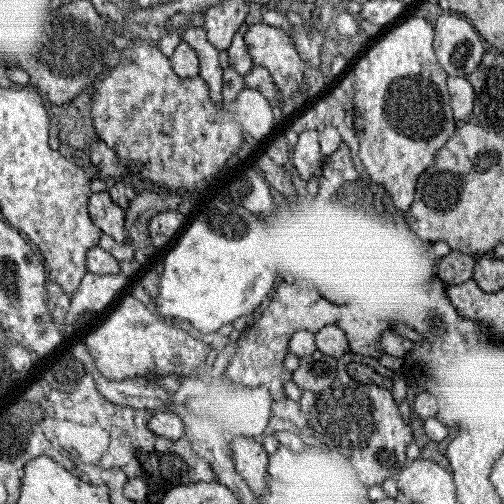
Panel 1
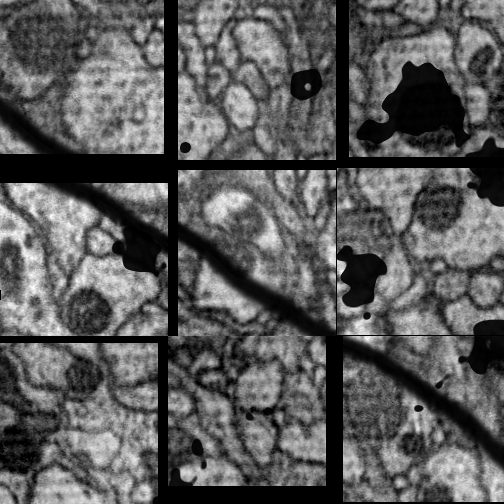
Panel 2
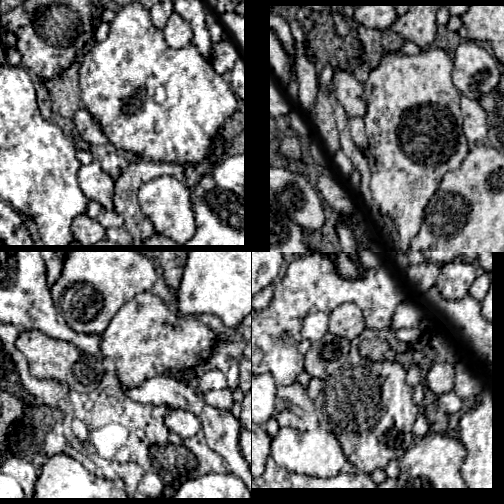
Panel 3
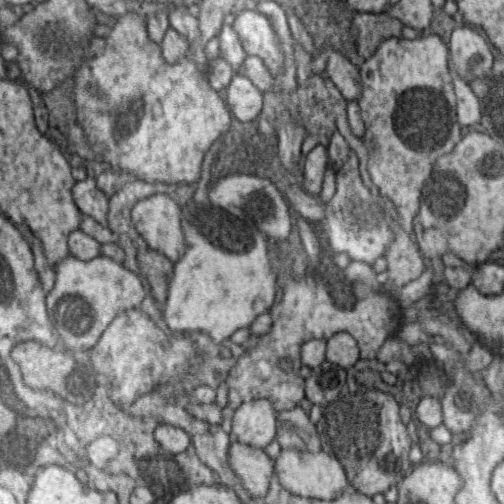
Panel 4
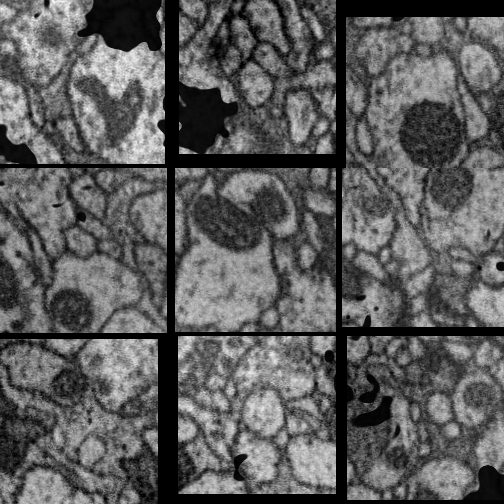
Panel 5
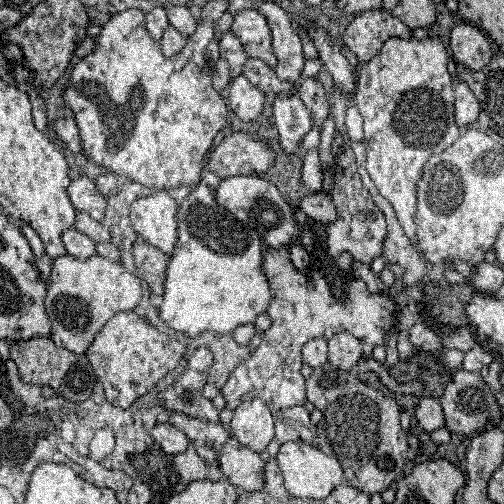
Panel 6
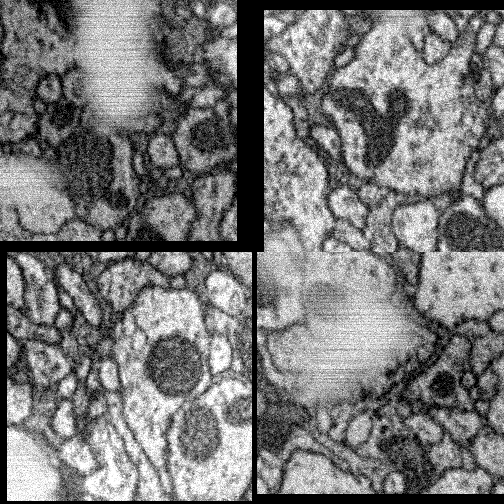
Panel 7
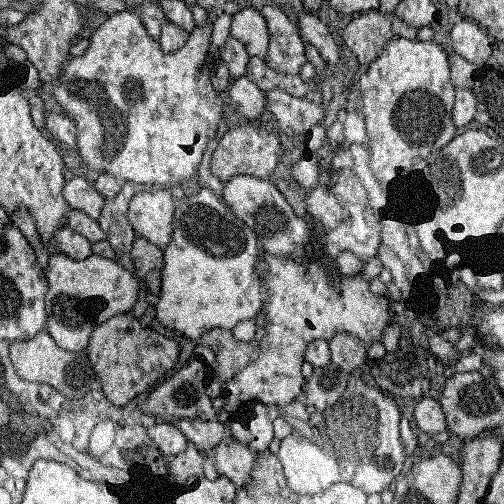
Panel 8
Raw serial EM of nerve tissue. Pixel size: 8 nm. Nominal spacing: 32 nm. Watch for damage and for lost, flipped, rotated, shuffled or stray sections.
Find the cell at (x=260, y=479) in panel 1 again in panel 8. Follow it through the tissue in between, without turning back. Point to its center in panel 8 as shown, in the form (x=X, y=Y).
(x=234, y=460)

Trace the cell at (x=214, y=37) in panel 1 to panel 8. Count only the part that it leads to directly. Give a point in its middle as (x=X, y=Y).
(x=145, y=115)

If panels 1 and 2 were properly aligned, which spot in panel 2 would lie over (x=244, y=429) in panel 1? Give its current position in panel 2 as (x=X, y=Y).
(x=256, y=404)

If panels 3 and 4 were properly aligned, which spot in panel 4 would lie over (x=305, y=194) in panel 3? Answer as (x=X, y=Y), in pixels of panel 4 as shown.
(x=271, y=200)

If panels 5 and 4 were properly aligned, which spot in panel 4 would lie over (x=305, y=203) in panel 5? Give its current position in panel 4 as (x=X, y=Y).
(x=298, y=208)

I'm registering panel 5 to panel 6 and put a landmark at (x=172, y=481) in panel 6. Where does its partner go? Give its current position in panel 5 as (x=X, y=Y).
(x=182, y=470)

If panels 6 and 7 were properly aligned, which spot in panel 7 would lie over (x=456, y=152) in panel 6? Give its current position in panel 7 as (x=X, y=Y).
(x=211, y=400)

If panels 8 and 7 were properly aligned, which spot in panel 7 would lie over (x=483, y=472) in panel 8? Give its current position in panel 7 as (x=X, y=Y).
(x=216, y=208)

